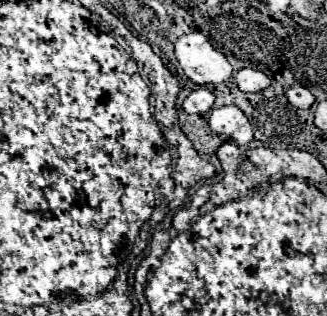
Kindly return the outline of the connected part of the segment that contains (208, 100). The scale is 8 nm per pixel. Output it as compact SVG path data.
M198 87L184 99L182 109L186 113L204 113L204 111L210 111L212 105L214 105L214 93L208 91L206 87Z

